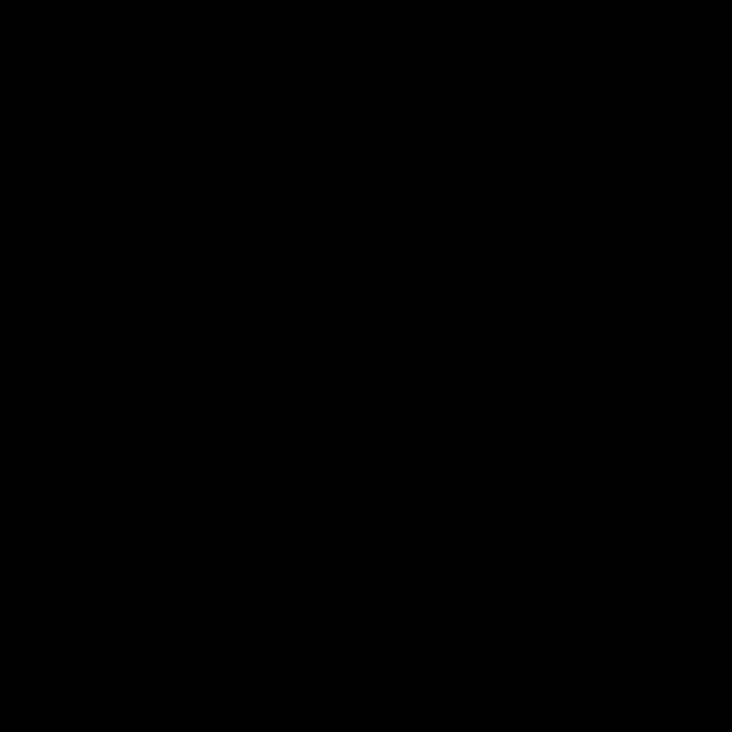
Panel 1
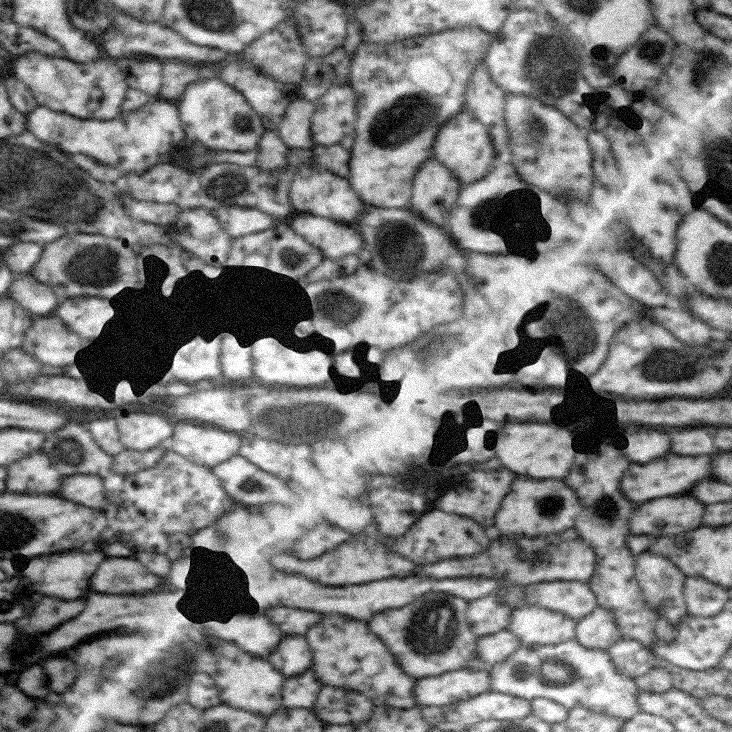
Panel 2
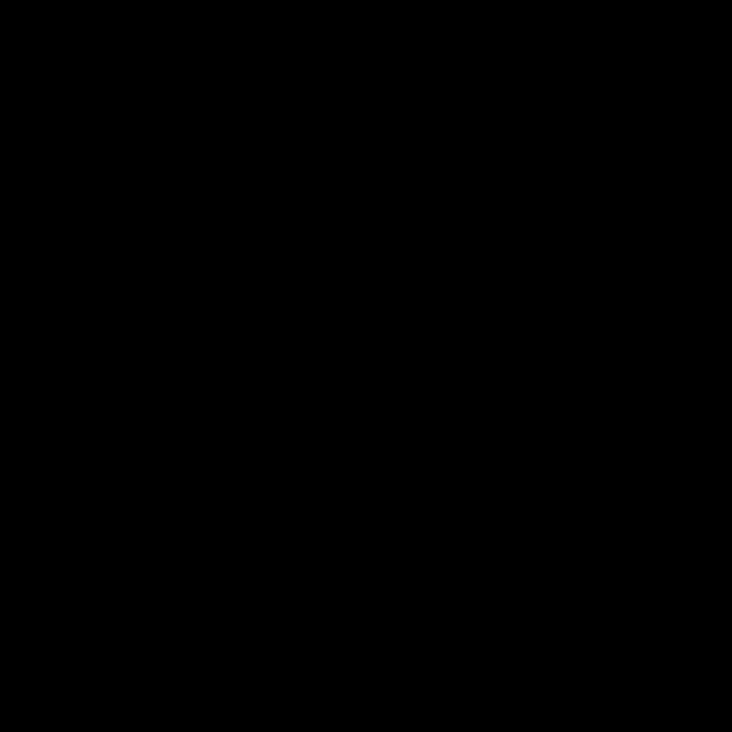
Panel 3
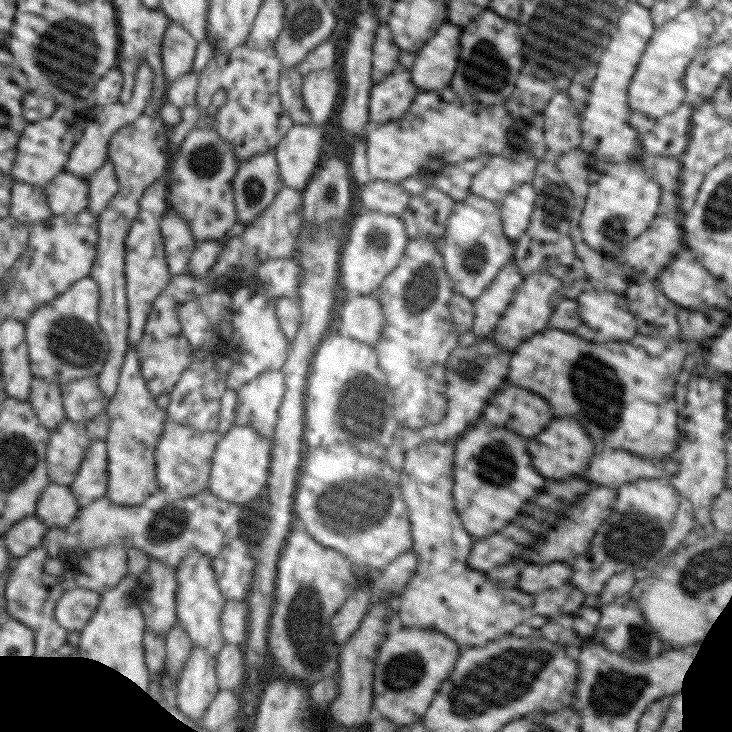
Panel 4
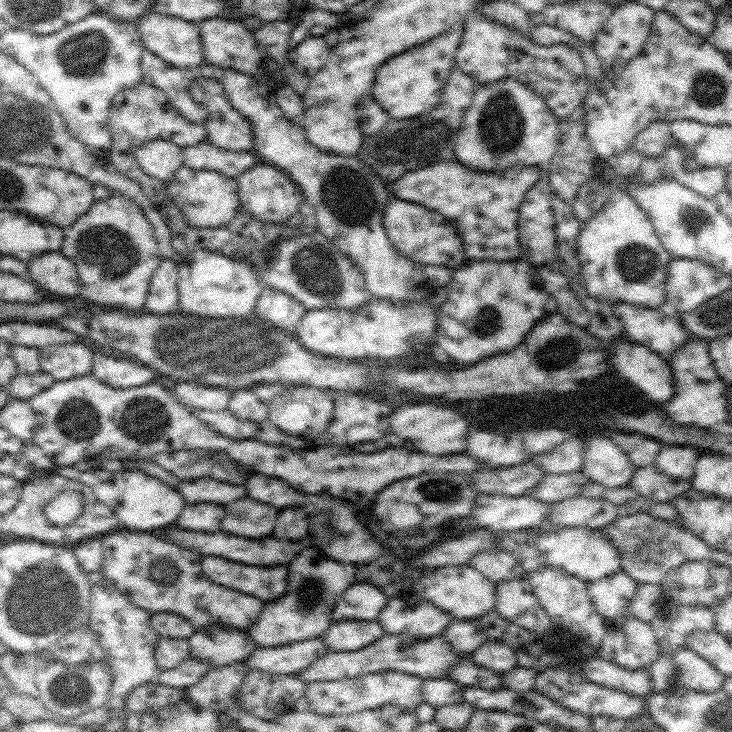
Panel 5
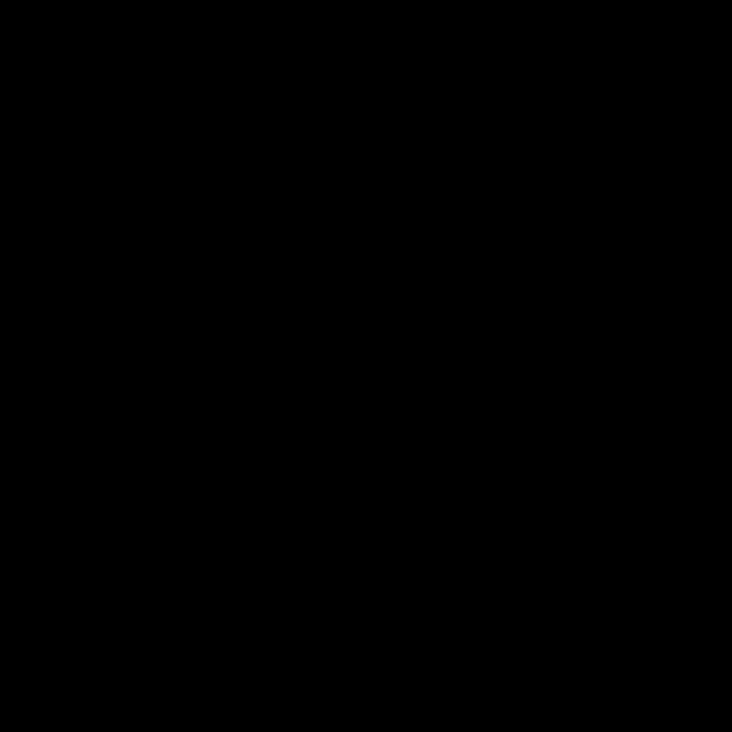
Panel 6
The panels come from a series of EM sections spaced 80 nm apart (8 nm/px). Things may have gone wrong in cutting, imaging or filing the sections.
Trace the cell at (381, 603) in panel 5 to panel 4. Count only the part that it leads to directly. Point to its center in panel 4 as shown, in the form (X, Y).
(82, 401)

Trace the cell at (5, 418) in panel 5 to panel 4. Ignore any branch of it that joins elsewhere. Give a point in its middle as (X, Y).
(268, 21)

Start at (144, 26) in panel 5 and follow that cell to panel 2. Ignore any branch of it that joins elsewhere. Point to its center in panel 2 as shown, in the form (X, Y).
(214, 114)

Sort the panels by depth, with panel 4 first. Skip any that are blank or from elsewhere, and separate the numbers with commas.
4, 2, 5

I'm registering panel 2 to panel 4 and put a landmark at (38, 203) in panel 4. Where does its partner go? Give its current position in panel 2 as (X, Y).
(303, 677)

